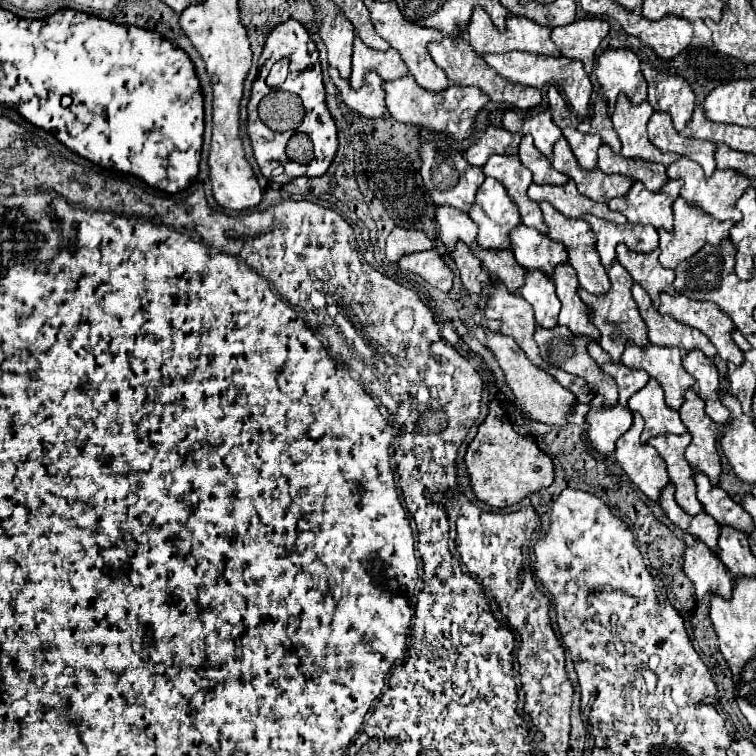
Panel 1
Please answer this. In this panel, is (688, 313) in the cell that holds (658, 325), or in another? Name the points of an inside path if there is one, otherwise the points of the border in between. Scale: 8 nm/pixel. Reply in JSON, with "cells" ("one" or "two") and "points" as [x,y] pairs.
{"cells":"two","points":[[658,309],[662,315],[670,316],[681,324],[686,324],[705,333],[705,336],[709,338],[717,349],[718,357]]}

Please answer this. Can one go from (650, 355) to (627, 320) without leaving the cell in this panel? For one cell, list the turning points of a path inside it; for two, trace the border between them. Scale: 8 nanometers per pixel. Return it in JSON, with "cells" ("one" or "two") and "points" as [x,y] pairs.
{"cells":"two","points":[[621,363],[621,356],[627,344],[633,343],[635,346],[645,347],[650,343]]}

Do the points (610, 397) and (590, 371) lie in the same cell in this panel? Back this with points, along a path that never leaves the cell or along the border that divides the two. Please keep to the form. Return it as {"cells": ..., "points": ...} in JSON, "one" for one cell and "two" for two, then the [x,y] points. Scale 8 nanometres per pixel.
{"cells":"one","points":[[600,385]]}

